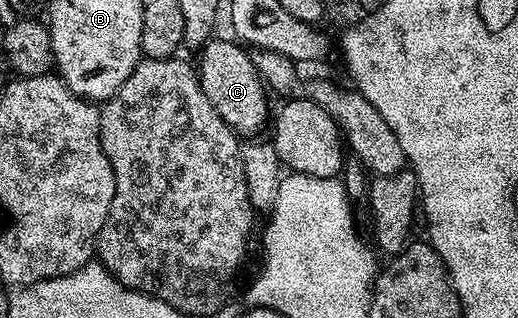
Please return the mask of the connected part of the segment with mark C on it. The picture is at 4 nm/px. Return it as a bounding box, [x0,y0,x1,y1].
[196,37,272,137]

